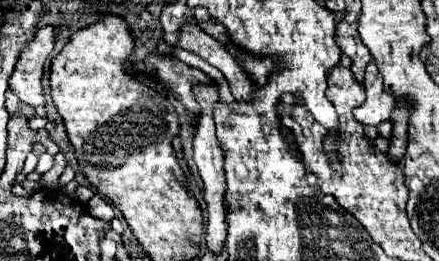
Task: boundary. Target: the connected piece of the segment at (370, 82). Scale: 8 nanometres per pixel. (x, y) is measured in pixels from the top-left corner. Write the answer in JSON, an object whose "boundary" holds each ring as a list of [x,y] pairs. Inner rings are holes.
{"boundary":[[[370,61],[368,67],[366,67],[364,89],[366,89],[366,99],[360,107],[356,107],[354,119],[362,125],[378,127],[380,123],[390,119],[390,113],[392,113],[396,103],[394,103],[394,97],[384,91],[380,71],[378,71],[374,61]]]}

